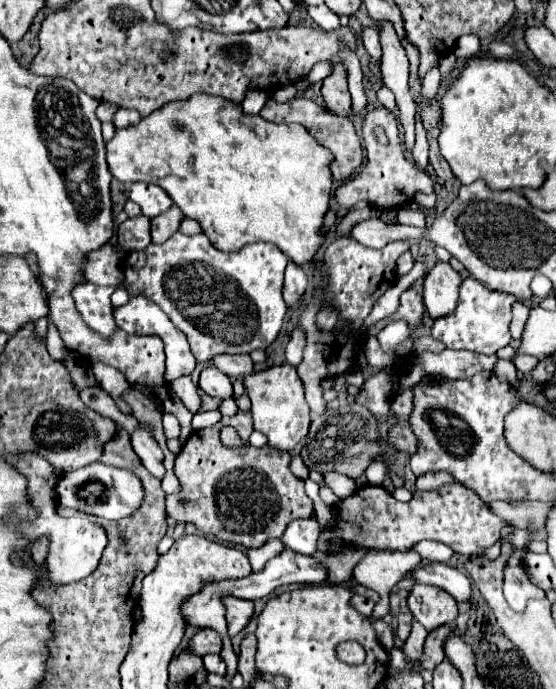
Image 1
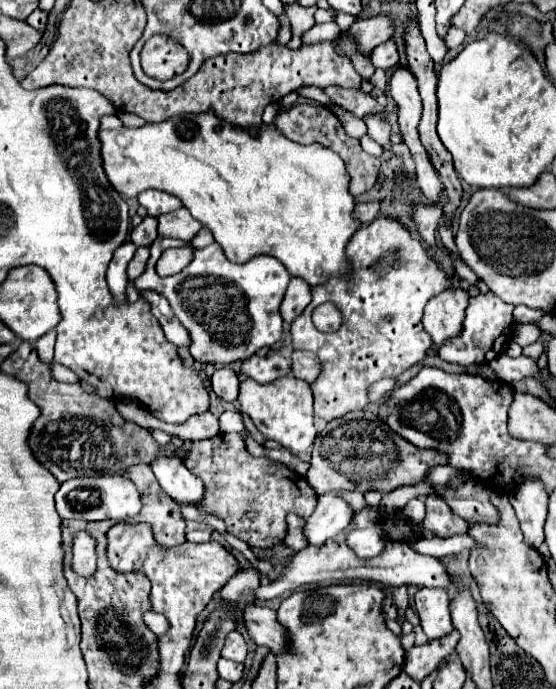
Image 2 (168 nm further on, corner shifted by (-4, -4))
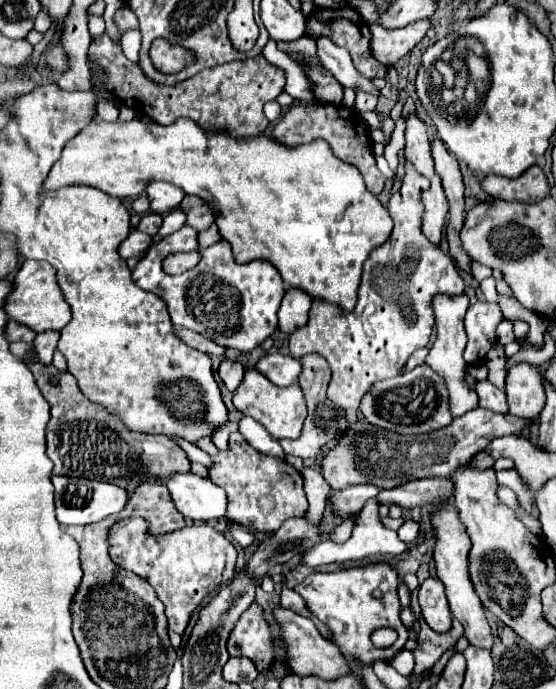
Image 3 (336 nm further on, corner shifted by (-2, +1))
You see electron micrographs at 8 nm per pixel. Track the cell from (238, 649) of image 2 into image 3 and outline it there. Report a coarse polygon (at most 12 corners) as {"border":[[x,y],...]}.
{"border":[[252,603],[228,639],[232,657],[248,657],[264,673],[272,635]]}

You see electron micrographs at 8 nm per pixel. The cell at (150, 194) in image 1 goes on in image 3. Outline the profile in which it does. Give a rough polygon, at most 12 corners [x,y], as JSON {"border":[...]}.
{"border":[[150,183],[150,211],[164,215],[184,199],[180,187]]}

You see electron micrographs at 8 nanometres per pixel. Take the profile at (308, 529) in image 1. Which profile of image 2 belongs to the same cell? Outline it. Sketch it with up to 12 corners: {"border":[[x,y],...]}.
{"border":[[338,494],[318,498],[304,534],[312,546],[338,536],[354,508]]}

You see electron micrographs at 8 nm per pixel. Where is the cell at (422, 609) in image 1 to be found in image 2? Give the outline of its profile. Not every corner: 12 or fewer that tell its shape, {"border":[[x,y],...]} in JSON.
{"border":[[444,588],[416,592],[416,612],[426,636],[452,632]]}

